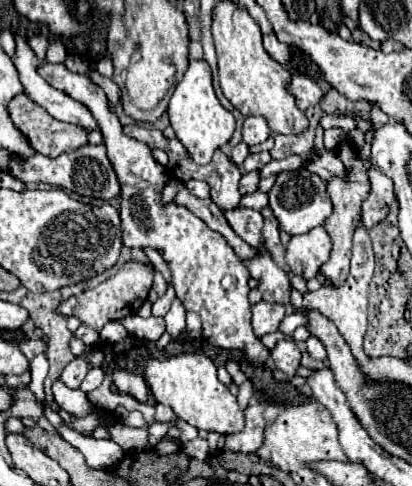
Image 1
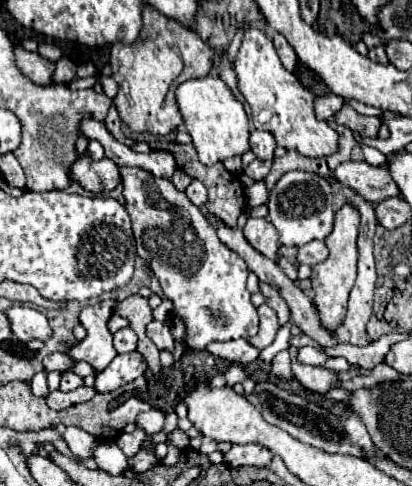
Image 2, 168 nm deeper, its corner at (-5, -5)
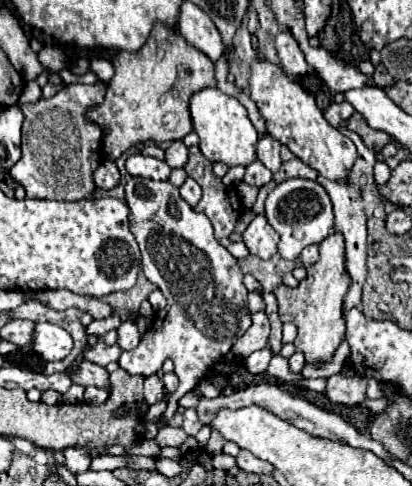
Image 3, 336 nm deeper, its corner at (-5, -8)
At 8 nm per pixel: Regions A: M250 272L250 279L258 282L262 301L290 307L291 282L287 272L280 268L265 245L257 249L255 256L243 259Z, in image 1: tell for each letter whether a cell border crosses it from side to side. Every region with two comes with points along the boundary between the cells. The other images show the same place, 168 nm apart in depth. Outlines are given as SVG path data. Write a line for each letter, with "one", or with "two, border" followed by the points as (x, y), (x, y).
A: one

